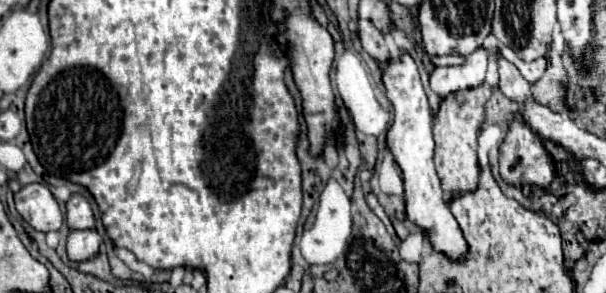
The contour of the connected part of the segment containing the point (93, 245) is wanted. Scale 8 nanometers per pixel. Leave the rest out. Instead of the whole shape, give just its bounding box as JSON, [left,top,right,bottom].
[67,230,101,262]

